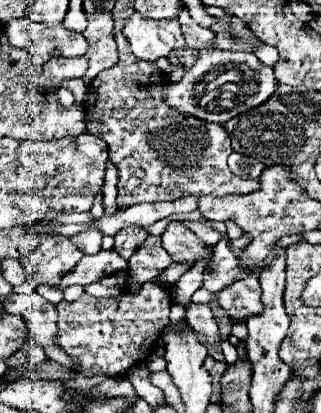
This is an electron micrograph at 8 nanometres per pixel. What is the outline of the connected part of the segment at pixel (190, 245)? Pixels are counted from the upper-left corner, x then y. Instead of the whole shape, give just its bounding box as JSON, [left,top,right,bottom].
[163,223,211,265]

